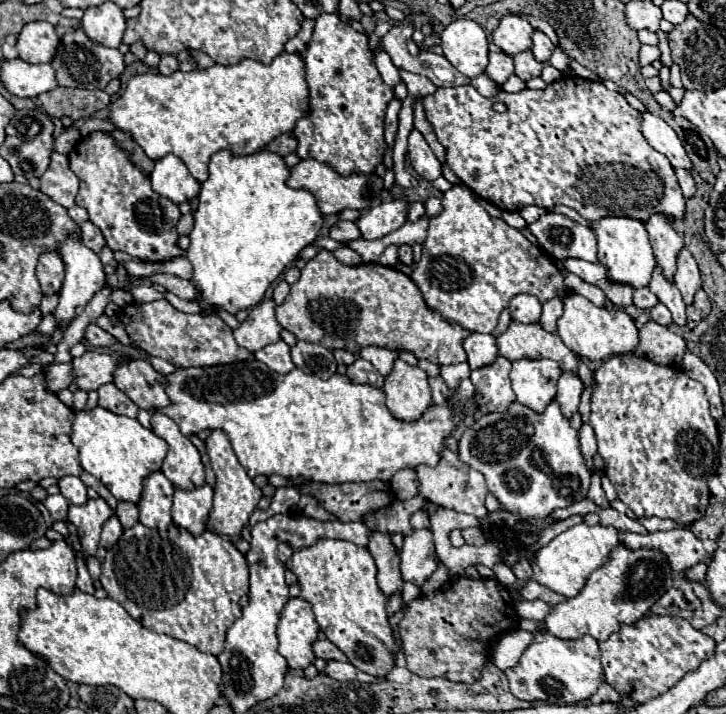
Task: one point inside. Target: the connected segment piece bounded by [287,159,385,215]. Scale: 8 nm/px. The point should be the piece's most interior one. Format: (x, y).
(333, 192)

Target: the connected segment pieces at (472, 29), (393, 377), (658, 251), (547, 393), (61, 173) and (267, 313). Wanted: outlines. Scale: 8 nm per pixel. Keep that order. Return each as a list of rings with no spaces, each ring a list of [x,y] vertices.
[[[455,19],[441,33],[441,49],[449,63],[469,79],[481,75],[489,63],[487,31],[473,19]]]
[[[401,359],[395,361],[391,373],[385,377],[383,391],[387,395],[389,411],[403,421],[415,421],[433,403],[427,373]]]
[[[653,213],[647,219],[645,227],[651,239],[655,257],[657,257],[657,265],[663,269],[667,279],[673,279],[677,253],[683,249],[683,237],[675,231],[673,219],[669,219],[669,215]]]
[[[519,359],[513,363],[511,381],[517,401],[545,411],[557,393],[557,379],[563,375],[561,365],[553,359]]]
[[[53,151],[49,169],[41,175],[41,191],[49,195],[55,203],[71,209],[75,205],[75,195],[79,189],[79,179],[69,169],[69,161],[65,155]]]
[[[271,297],[257,303],[249,311],[249,317],[233,331],[237,345],[255,353],[255,351],[263,349],[265,345],[279,341],[281,325],[275,317],[275,307],[277,307],[277,303]]]

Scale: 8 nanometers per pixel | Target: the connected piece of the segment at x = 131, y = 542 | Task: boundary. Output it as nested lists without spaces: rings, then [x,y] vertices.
[[[143,523],[125,529],[117,545],[107,551],[107,557],[101,565],[99,581],[107,595],[119,601],[125,611],[133,619],[141,621],[147,629],[171,635],[213,655],[219,655],[223,651],[227,629],[233,625],[235,619],[241,617],[239,599],[249,593],[247,561],[229,539],[209,529],[195,537],[177,525],[171,525],[167,529],[167,537],[159,535],[157,529],[145,527]]]

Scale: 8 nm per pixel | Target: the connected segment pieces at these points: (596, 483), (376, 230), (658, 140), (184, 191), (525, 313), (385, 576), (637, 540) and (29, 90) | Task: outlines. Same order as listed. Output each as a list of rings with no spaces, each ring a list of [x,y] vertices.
[[[595,469],[593,471],[593,477],[591,477],[591,489],[589,489],[587,497],[591,501],[595,501],[599,507],[609,507],[609,501],[605,499],[605,491],[601,487],[601,477],[603,477],[603,471],[601,469]]]
[[[397,197],[387,203],[377,203],[359,217],[357,227],[361,229],[363,239],[379,239],[403,227],[407,223],[407,211],[409,201],[405,197]]]
[[[645,111],[641,119],[641,133],[655,151],[663,153],[671,161],[673,167],[691,169],[691,159],[687,157],[677,133],[661,117]]]
[[[165,155],[163,159],[155,161],[151,185],[159,195],[171,199],[173,203],[191,201],[201,189],[201,183],[189,175],[185,163],[175,155]]]
[[[515,295],[509,303],[511,317],[521,323],[535,323],[541,317],[541,301],[535,295]]]
[[[371,531],[369,533],[369,545],[367,549],[371,551],[375,565],[379,569],[377,573],[377,583],[385,595],[393,595],[395,591],[403,589],[403,579],[401,579],[401,555],[399,549],[391,541],[391,533],[383,531]]]
[[[683,527],[671,529],[671,531],[657,531],[649,535],[637,535],[637,533],[627,533],[623,535],[621,543],[629,549],[639,549],[639,547],[649,547],[649,549],[661,549],[673,571],[683,573],[691,569],[697,563],[707,563],[709,553],[703,549],[701,541]]]
[[[21,59],[3,63],[1,81],[17,97],[37,97],[57,87],[51,65],[31,65]]]

